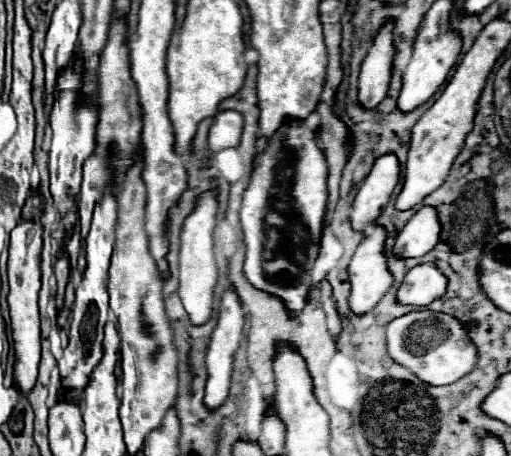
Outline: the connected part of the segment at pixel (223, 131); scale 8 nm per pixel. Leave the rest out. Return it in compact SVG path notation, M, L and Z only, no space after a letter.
M234 110L218 112L216 124L210 128L210 134L208 134L210 150L218 152L218 150L224 150L224 148L236 148L240 144L242 126L244 126L242 114L234 112Z

